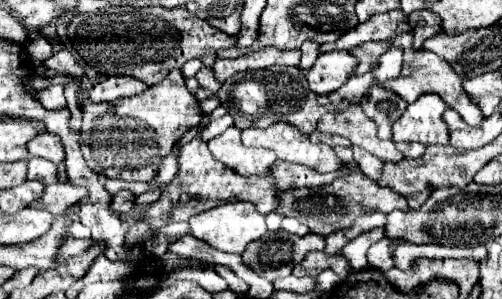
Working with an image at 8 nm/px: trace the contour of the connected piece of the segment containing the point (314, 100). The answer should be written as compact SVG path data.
M388 48L388 52L384 52L384 54L380 54L376 58L376 64L374 64L374 68L370 72L366 72L364 76L352 76L352 80L348 80L348 84L344 84L344 88L340 92L332 92L332 96L316 96L308 88L304 74L298 72L296 68L274 68L274 78L268 80L270 82L270 92L268 92L266 84L258 82L254 78L248 78L244 82L238 82L232 88L232 100L240 108L242 116L246 116L246 118L276 116L278 120L294 124L304 136L310 136L314 132L316 122L322 118L322 114L344 112L350 106L364 106L374 82L382 84L382 82L398 78L401 71L401 58L402 50L400 48Z

